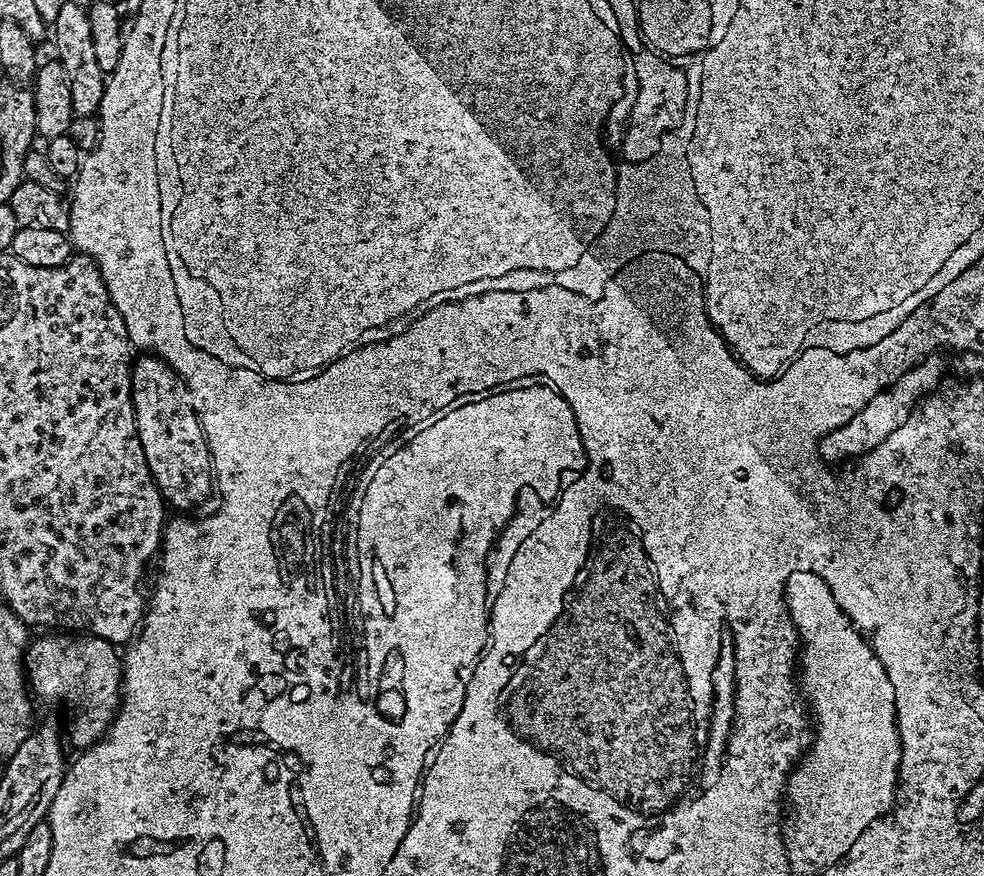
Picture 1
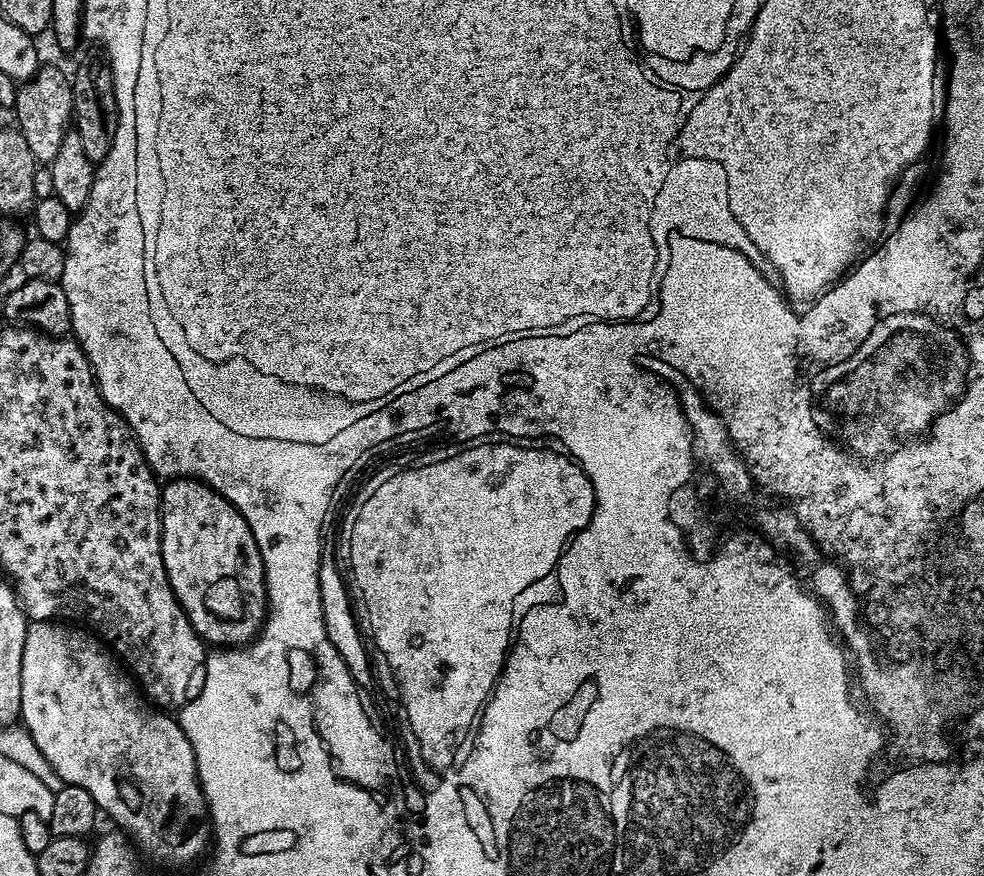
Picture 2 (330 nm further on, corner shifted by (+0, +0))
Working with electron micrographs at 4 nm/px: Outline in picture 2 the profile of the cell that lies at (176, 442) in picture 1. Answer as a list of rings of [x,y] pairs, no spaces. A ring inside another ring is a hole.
[[[191,478],[167,481],[160,493],[160,545],[166,574],[186,618],[208,646],[243,646],[256,639],[268,614],[264,563],[252,528],[238,511],[209,484]]]

